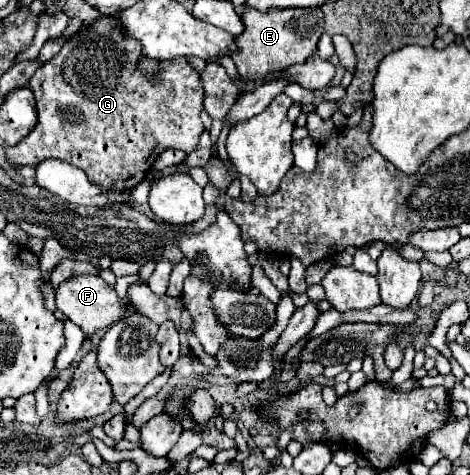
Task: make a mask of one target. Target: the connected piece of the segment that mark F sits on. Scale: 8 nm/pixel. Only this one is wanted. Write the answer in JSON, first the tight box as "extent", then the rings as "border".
{"extent":[56,274,132,338],"border":[[[80,274],[72,280],[62,282],[56,288],[56,306],[58,310],[62,310],[70,322],[74,322],[76,326],[82,328],[82,332],[90,338],[94,336],[98,330],[112,326],[118,320],[124,320],[128,314],[132,314],[132,304],[130,302],[122,302],[122,298],[116,294],[116,290],[112,286],[108,286],[98,274]]]}

